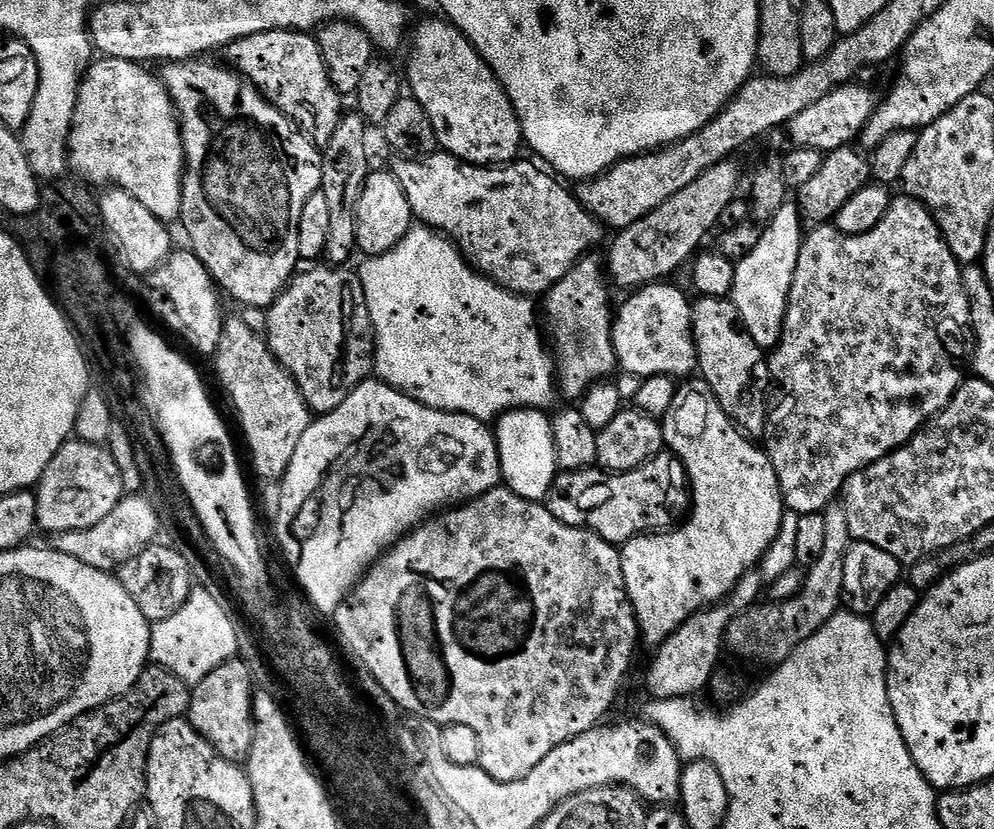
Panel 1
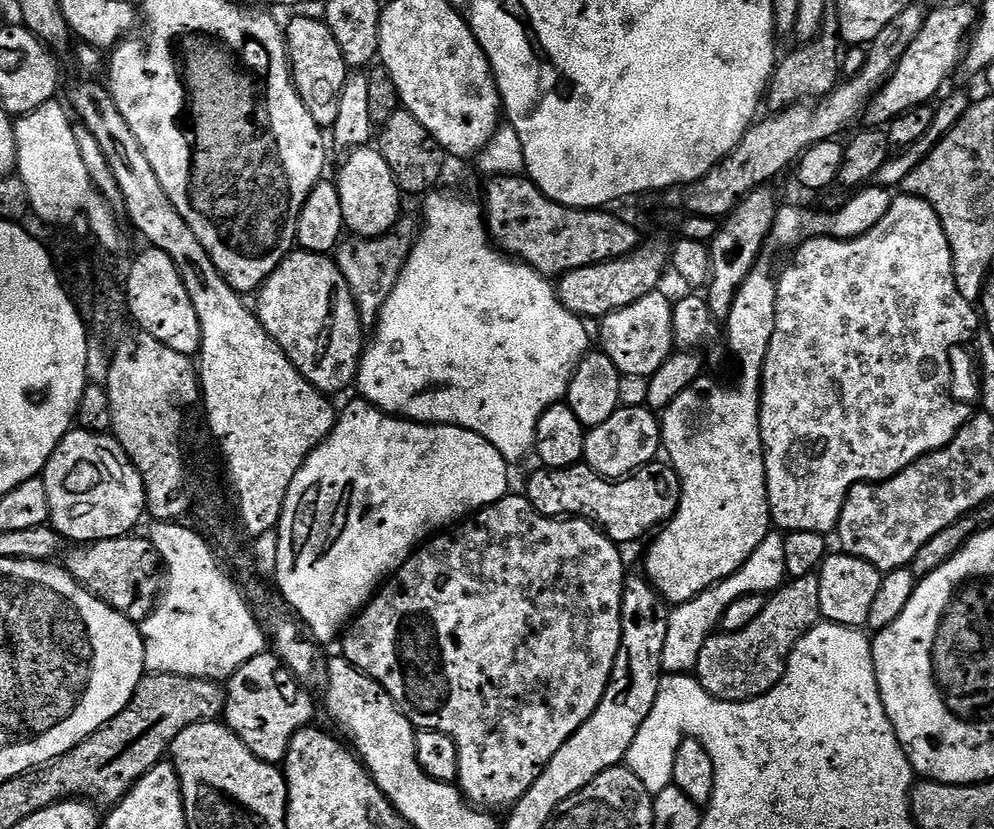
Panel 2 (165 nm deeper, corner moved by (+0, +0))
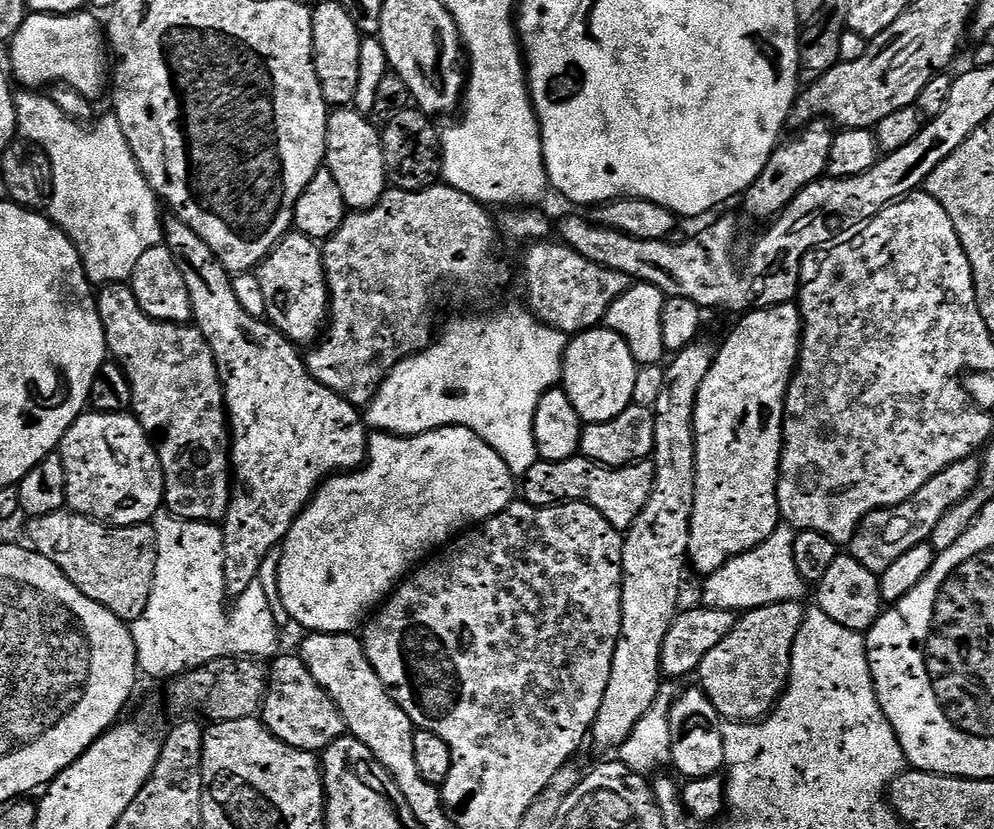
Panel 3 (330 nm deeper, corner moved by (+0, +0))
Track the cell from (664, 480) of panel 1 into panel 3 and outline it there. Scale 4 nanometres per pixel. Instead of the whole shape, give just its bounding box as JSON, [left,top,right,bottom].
[522,454,656,530]

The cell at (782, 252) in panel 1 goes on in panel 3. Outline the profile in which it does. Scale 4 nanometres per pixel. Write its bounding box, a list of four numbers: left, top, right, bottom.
[688,303,802,578]

